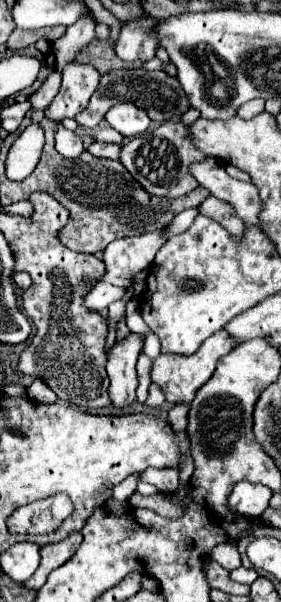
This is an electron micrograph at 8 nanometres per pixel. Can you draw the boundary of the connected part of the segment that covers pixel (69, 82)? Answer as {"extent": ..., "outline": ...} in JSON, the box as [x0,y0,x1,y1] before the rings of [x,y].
{"extent":[45,63,99,123],"outline":[[[71,63],[63,69],[63,83],[59,95],[45,109],[45,117],[61,123],[65,117],[75,117],[87,107],[87,101],[99,85],[99,73],[91,65]]]}

